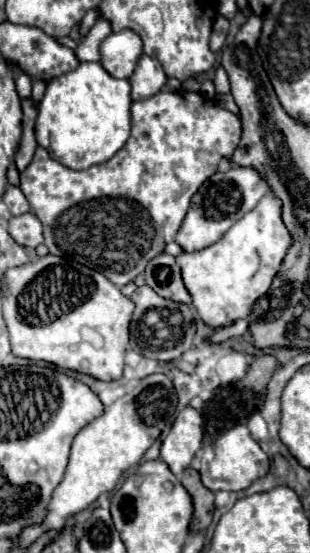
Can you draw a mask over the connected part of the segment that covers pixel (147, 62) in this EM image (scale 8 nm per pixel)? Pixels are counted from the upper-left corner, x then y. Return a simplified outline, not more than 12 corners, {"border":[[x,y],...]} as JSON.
{"border":[[142,56],[130,76],[132,100],[144,100],[166,86],[166,74],[152,56]]}

